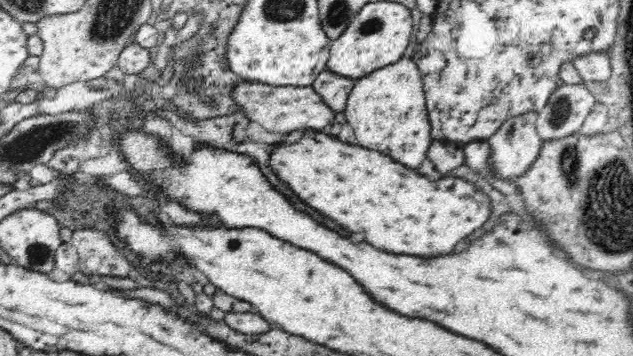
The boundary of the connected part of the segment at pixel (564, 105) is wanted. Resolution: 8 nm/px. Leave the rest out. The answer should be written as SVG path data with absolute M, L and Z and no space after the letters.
M564 84L555 90L545 108L538 113L536 129L544 141L555 141L559 138L571 137L581 129L586 122L587 114L594 108L597 98L594 98L585 85Z

